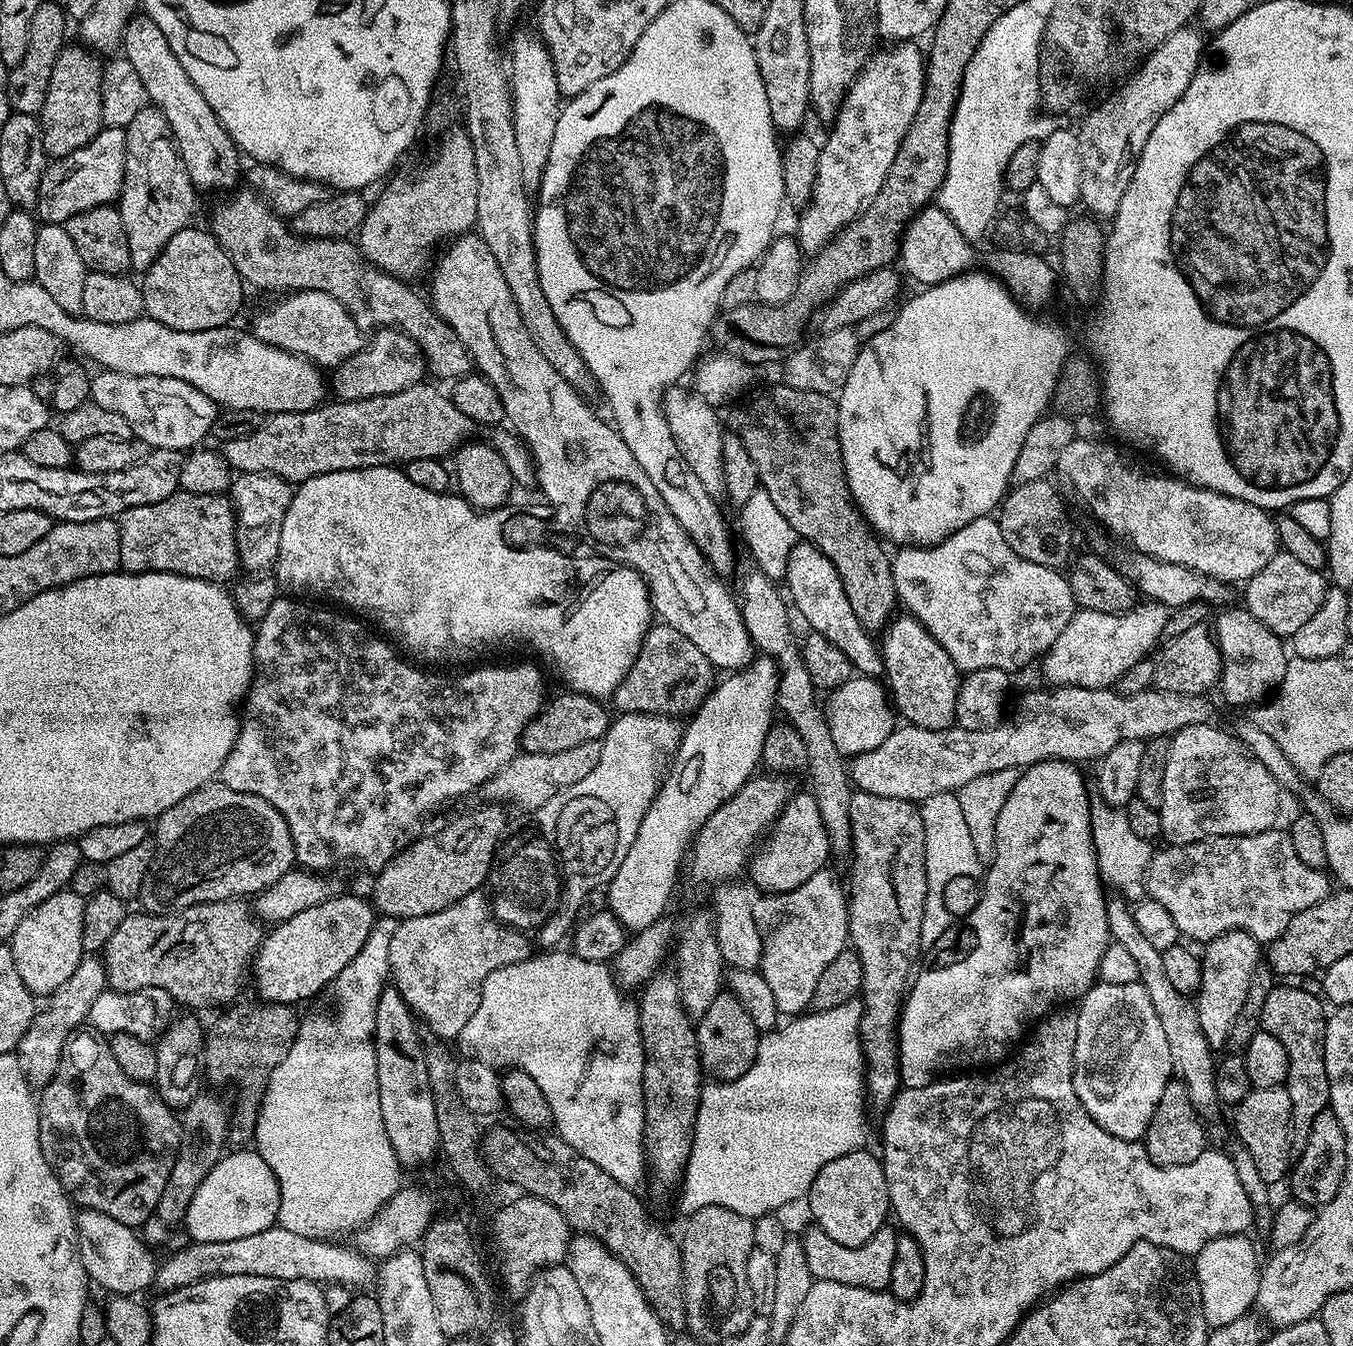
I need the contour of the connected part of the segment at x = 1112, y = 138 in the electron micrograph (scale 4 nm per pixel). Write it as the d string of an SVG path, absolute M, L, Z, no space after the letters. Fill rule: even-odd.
M1195 27L1179 28L1166 42L1143 57L1140 69L1117 90L1102 101L1078 127L1078 154L1082 158L1079 203L1089 208L1093 217L1111 221L1118 206L1122 206L1122 194L1130 186L1130 178L1136 169L1136 158L1150 130L1158 126L1158 118L1186 94L1190 78L1200 69L1206 52L1206 40Z

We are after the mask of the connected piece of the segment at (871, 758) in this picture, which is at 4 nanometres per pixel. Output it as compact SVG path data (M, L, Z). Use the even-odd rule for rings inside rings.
M1053 687L1052 692L1028 692L1016 704L1016 712L1009 711L999 722L991 724L988 728L982 730L966 730L959 726L951 728L943 728L942 730L930 730L929 728L919 728L917 724L905 723L903 726L897 726L888 738L880 746L874 750L868 750L866 753L858 753L851 757L850 760L850 780L859 791L869 792L870 794L878 794L882 798L902 798L903 800L911 800L913 802L923 802L926 798L930 798L934 794L942 794L943 792L956 792L962 786L966 786L966 782L974 782L974 778L982 778L991 772L998 770L1006 770L1014 768L1023 770L1029 768L1032 764L1037 764L1043 760L1071 760L1073 762L1081 762L1080 760L1092 760L1091 762L1099 762L1107 752L1114 750L1114 746L1118 746L1118 742L1123 740L1143 740L1145 742L1152 739L1154 736L1171 737L1173 734L1180 732L1186 726L1194 726L1195 724L1206 724L1213 719L1212 704L1208 701L1207 695L1191 696L1190 694L1174 694L1173 692L1162 692L1159 690L1149 690L1139 692L1138 694L1130 694L1123 696L1118 694L1112 688L1057 688Z

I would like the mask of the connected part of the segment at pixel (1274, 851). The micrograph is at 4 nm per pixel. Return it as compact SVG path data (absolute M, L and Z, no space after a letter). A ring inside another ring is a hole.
M1279 827L1245 836L1210 836L1207 840L1164 846L1153 855L1146 877L1146 892L1174 918L1181 937L1207 942L1227 932L1242 930L1255 940L1271 942L1279 938L1302 910L1310 910L1330 895L1327 871L1306 866L1294 854L1294 842Z

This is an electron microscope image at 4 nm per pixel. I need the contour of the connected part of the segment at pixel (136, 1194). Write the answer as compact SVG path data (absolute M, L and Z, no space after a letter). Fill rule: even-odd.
M77 1030L60 1055L60 1069L38 1096L40 1145L46 1162L56 1172L68 1199L81 1209L98 1210L129 1228L139 1229L150 1218L180 1145L180 1116L156 1093L152 1084L134 1082L122 1074L107 1039L95 1031Z

